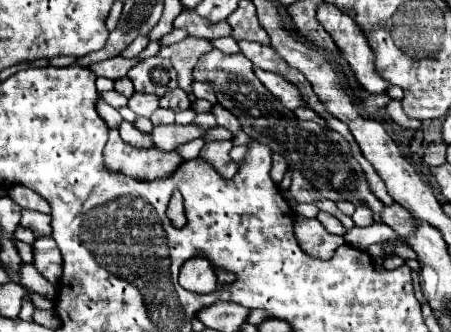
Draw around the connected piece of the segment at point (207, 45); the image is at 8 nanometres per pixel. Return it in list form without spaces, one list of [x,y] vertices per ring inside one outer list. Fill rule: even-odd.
[[[185,37],[183,41],[171,45],[171,47],[161,47],[159,55],[171,59],[173,67],[177,67],[179,75],[179,87],[187,91],[189,100],[193,103],[196,97],[191,93],[191,69],[195,67],[197,59],[203,53],[213,51],[213,41],[211,39],[201,39],[201,37]]]

